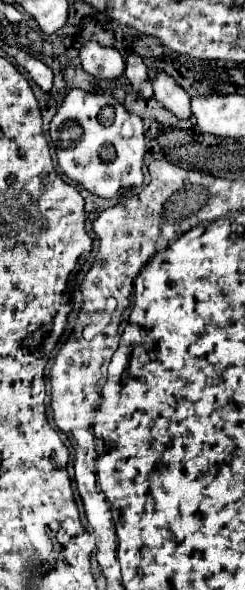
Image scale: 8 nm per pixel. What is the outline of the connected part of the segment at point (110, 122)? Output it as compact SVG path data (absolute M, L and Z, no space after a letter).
M71 90L51 120L49 136L59 138L55 152L61 170L91 194L115 198L117 194L143 184L141 168L147 152L143 120L127 112L113 96Z

